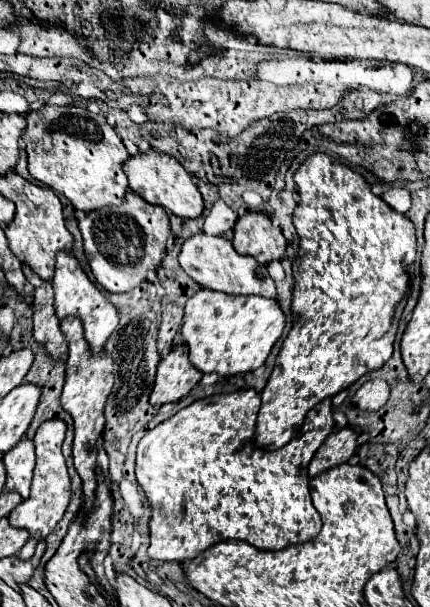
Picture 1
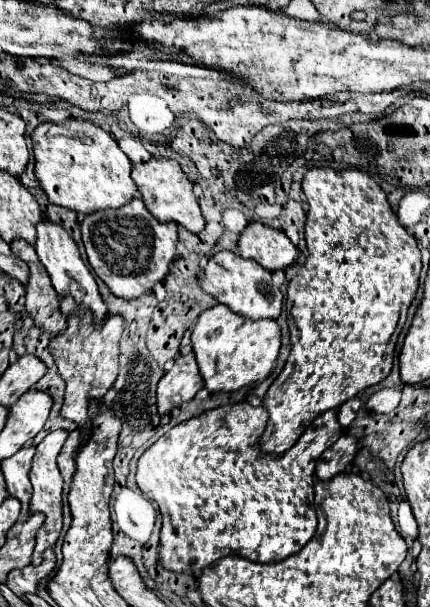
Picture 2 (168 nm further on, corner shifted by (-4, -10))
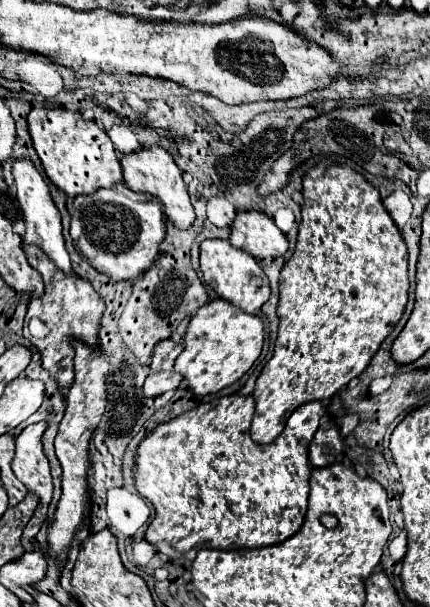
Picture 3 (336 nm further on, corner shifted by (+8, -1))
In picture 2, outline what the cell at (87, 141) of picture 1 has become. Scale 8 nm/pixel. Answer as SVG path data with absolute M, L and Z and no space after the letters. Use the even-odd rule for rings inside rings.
M76 118L62 124L44 122L32 132L32 150L36 156L36 176L50 202L58 206L90 214L104 208L120 208L138 190L130 178L132 164L128 156L110 132L104 132L92 122Z

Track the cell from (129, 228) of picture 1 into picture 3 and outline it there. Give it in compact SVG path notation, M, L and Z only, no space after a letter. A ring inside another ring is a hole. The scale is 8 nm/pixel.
M120 183L112 189L98 189L92 195L78 195L72 205L70 237L74 247L112 281L136 279L156 261L160 243L166 237L166 219L152 195L132 193Z

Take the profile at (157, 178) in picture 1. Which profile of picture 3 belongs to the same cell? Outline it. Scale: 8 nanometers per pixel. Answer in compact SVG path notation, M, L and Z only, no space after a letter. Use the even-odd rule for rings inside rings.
M148 147L148 149L142 149L138 153L122 155L120 163L122 163L126 187L130 187L136 193L150 193L150 195L158 197L162 207L164 207L166 217L178 229L190 229L192 227L192 223L196 219L196 213L194 213L192 203L190 203L186 185L182 181L182 171L178 169L178 165L174 163L174 159L172 159L172 155L168 151L164 151L160 147Z

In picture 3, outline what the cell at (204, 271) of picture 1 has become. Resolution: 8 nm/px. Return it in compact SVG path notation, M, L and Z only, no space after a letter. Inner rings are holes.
M206 239L200 245L200 269L204 275L204 281L226 301L230 301L234 307L246 311L246 313L256 313L270 297L270 285L260 269L258 261L244 253L242 249L232 247L224 239Z

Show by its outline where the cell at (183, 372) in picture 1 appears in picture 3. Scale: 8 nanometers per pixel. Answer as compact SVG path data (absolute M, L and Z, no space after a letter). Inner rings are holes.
M172 339L160 341L154 347L152 363L150 363L150 373L144 381L144 395L154 399L160 397L162 393L176 389L180 381L184 379L180 373L174 371L174 361L182 353L182 345L174 343Z

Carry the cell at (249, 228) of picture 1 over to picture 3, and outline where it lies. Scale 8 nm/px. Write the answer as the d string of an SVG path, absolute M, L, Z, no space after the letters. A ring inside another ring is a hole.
M240 211L232 223L228 241L258 261L266 257L274 259L288 251L286 235L266 213L260 211Z

